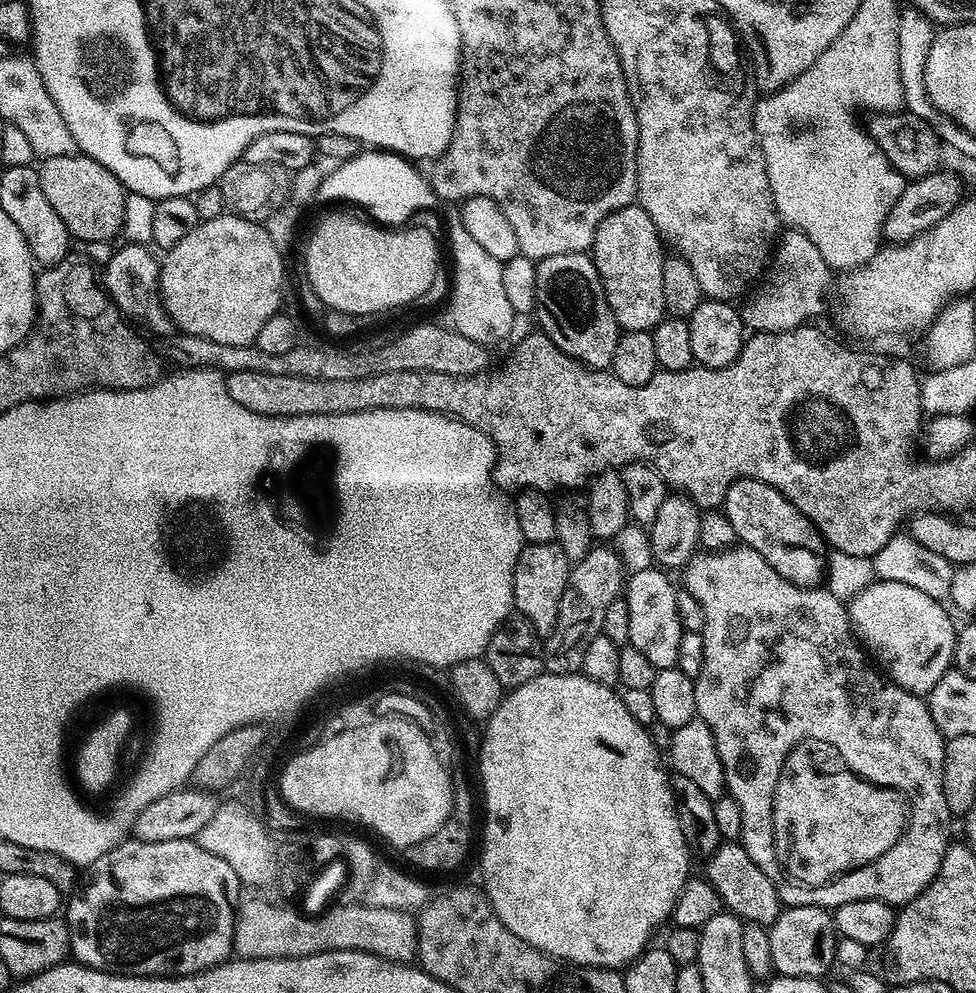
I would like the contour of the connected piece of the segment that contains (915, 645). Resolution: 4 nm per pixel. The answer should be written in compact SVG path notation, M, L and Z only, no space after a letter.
M876 580L850 600L847 610L857 641L866 649L867 655L879 665L883 675L895 687L905 688L907 692L924 698L934 690L934 686L938 686L938 678L942 678L942 674L952 668L957 625L952 624L944 607L941 601L930 598L928 594L922 594L922 590L914 590L914 586L906 586L904 582Z

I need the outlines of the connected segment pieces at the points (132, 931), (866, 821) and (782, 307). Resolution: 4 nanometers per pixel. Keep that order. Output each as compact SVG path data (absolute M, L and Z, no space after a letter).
M135 838L125 839L119 843L116 848L112 848L106 854L102 854L102 858L98 858L90 865L90 872L92 877L88 880L88 885L85 886L84 892L77 891L71 897L72 901L67 901L66 912L68 908L68 916L66 915L66 923L68 925L68 942L70 945L70 952L79 963L84 964L88 968L96 968L99 972L112 972L115 976L195 976L198 972L205 972L208 968L213 968L215 964L223 964L225 960L233 955L234 949L232 946L232 939L234 938L234 926L236 925L236 912L234 911L234 904L228 901L228 888L237 887L238 881L236 879L236 872L226 862L222 862L222 858L218 858L214 854L210 854L206 850L202 850L195 839L190 840L175 840L174 842L142 842Z
M803 740L794 746L794 750L790 750L780 771L778 786L774 786L772 833L776 843L776 859L795 883L820 890L845 872L853 872L855 868L882 858L890 846L905 839L913 818L914 806L908 790L878 786L870 782L870 778L862 778L857 769L852 769L842 749L832 741Z
M795 230L781 231L766 275L759 281L755 291L743 301L745 304L739 305L745 329L753 333L789 332L807 325L811 321L808 319L818 315L824 308L824 287L828 284L828 275L830 269L826 258L818 254L818 246L814 246L806 234Z

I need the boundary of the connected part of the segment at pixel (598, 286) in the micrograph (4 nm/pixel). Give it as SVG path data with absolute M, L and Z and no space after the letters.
M582 252L554 254L536 265L536 307L539 327L568 356L597 370L611 369L614 346L618 346L622 329L616 323L591 255Z

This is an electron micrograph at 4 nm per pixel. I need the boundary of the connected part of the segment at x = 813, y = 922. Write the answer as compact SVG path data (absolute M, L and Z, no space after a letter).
M788 906L768 928L772 967L782 976L827 977L828 967L836 959L838 933L834 916L827 908L818 906Z

